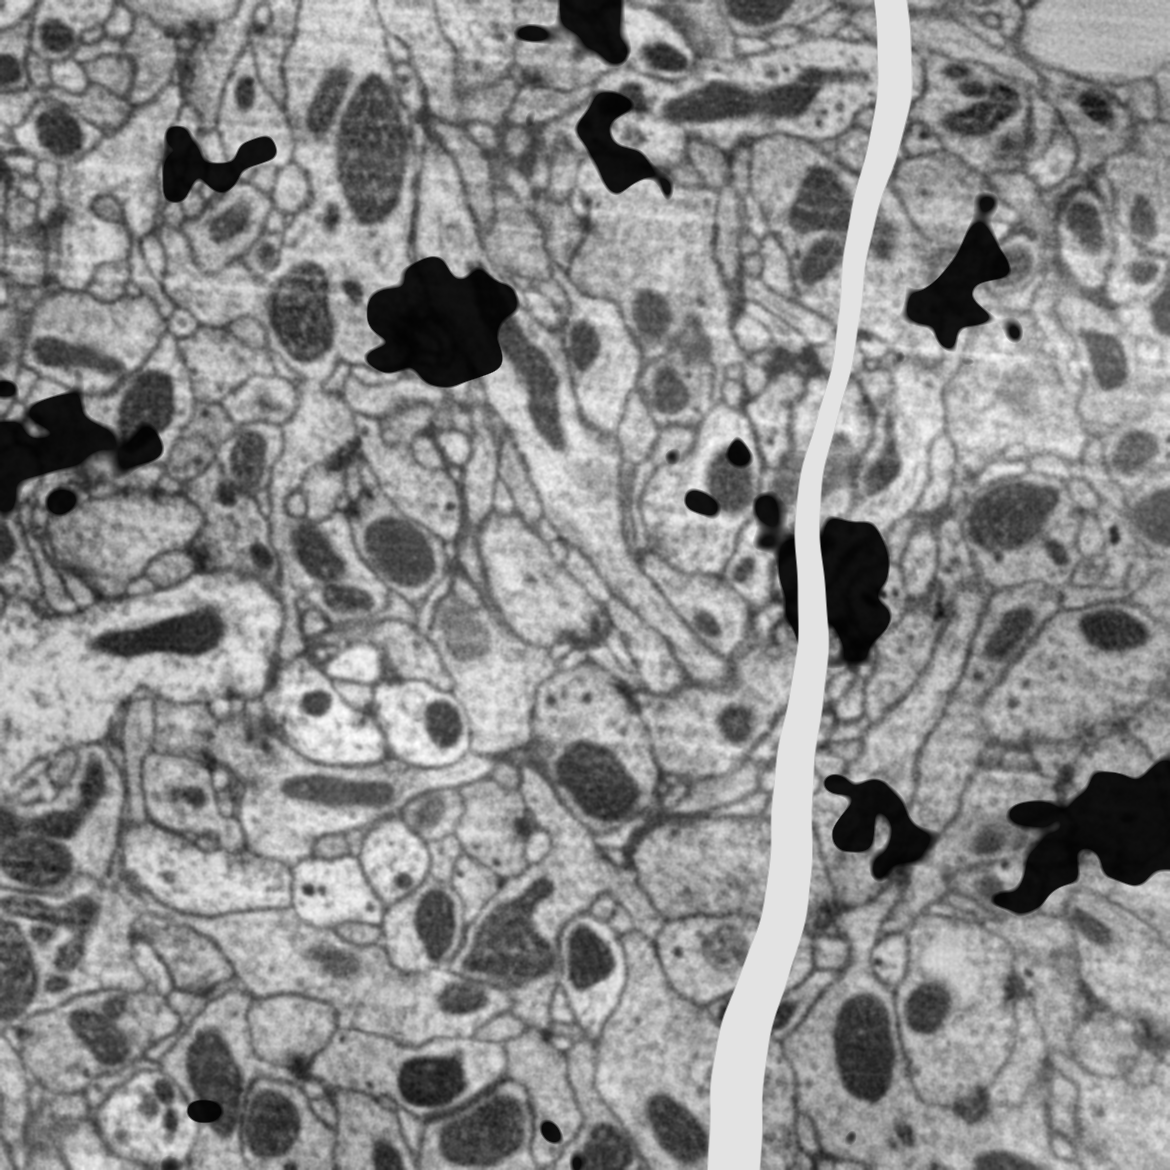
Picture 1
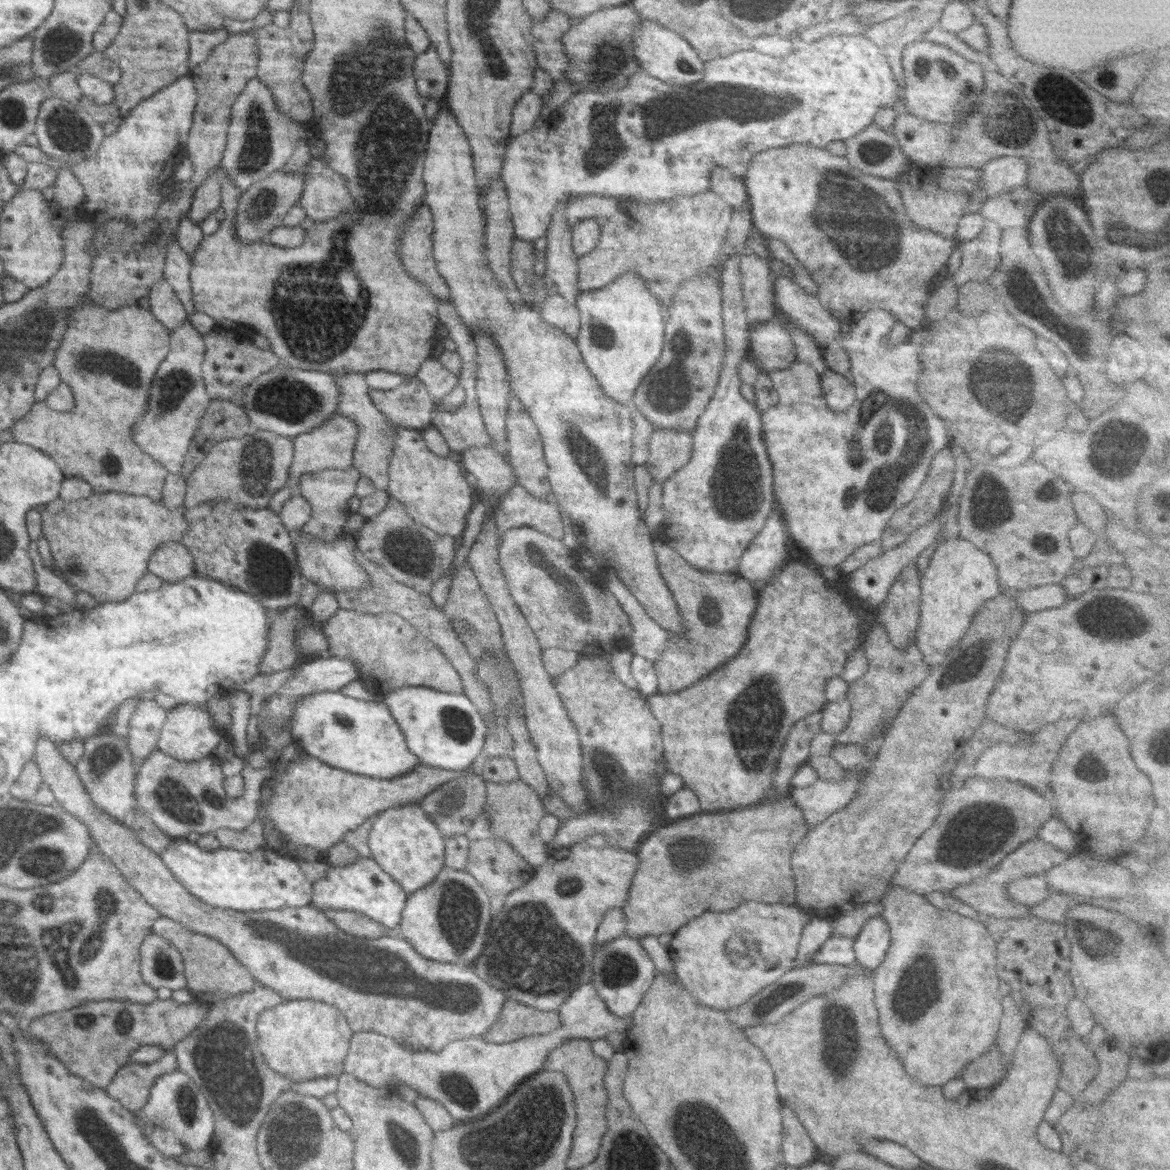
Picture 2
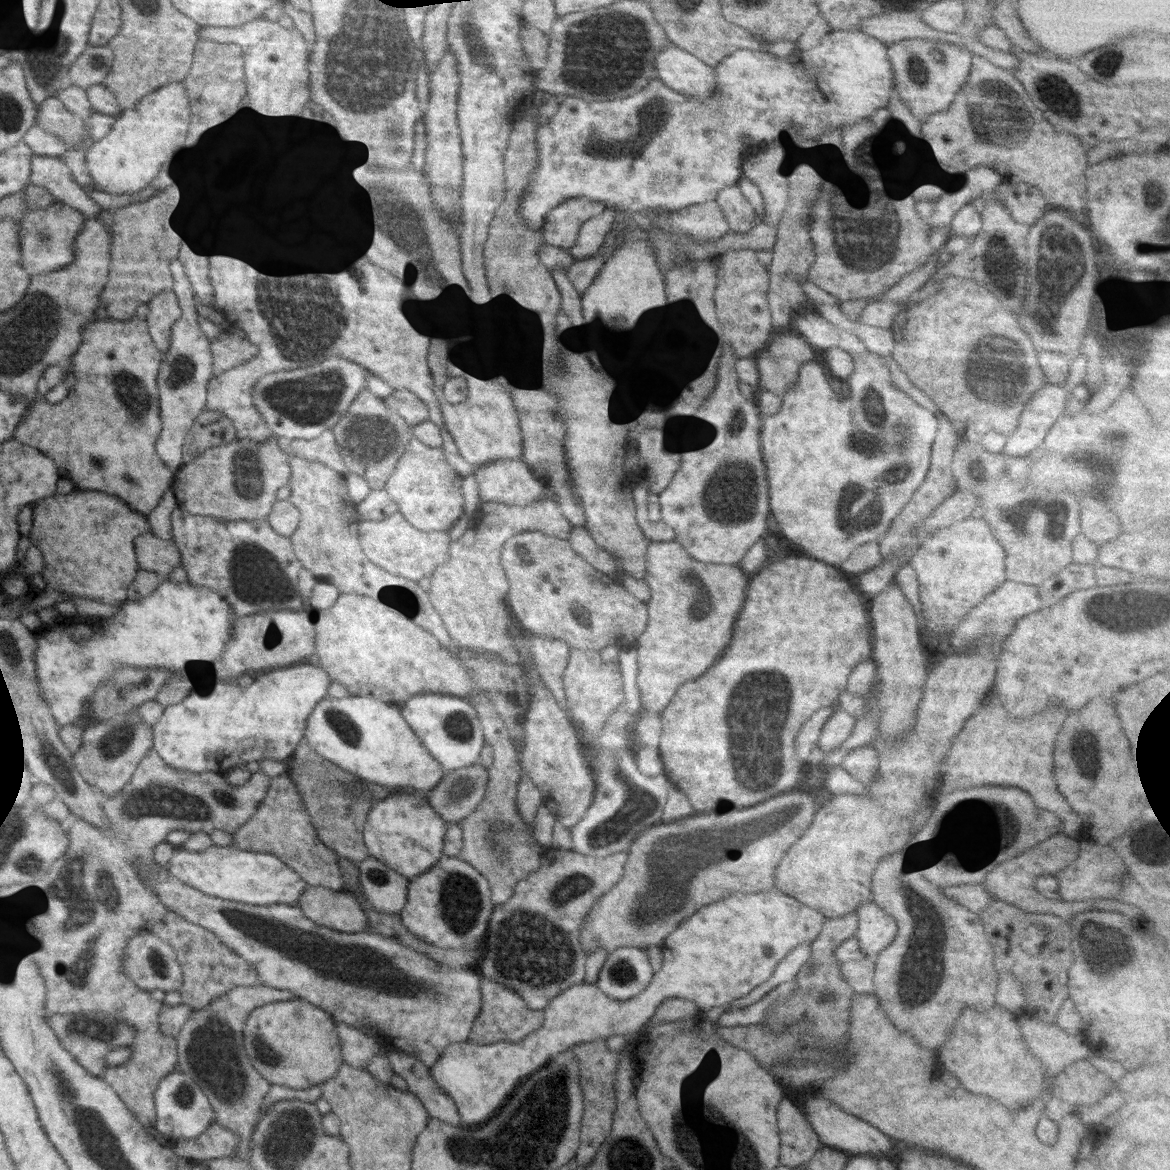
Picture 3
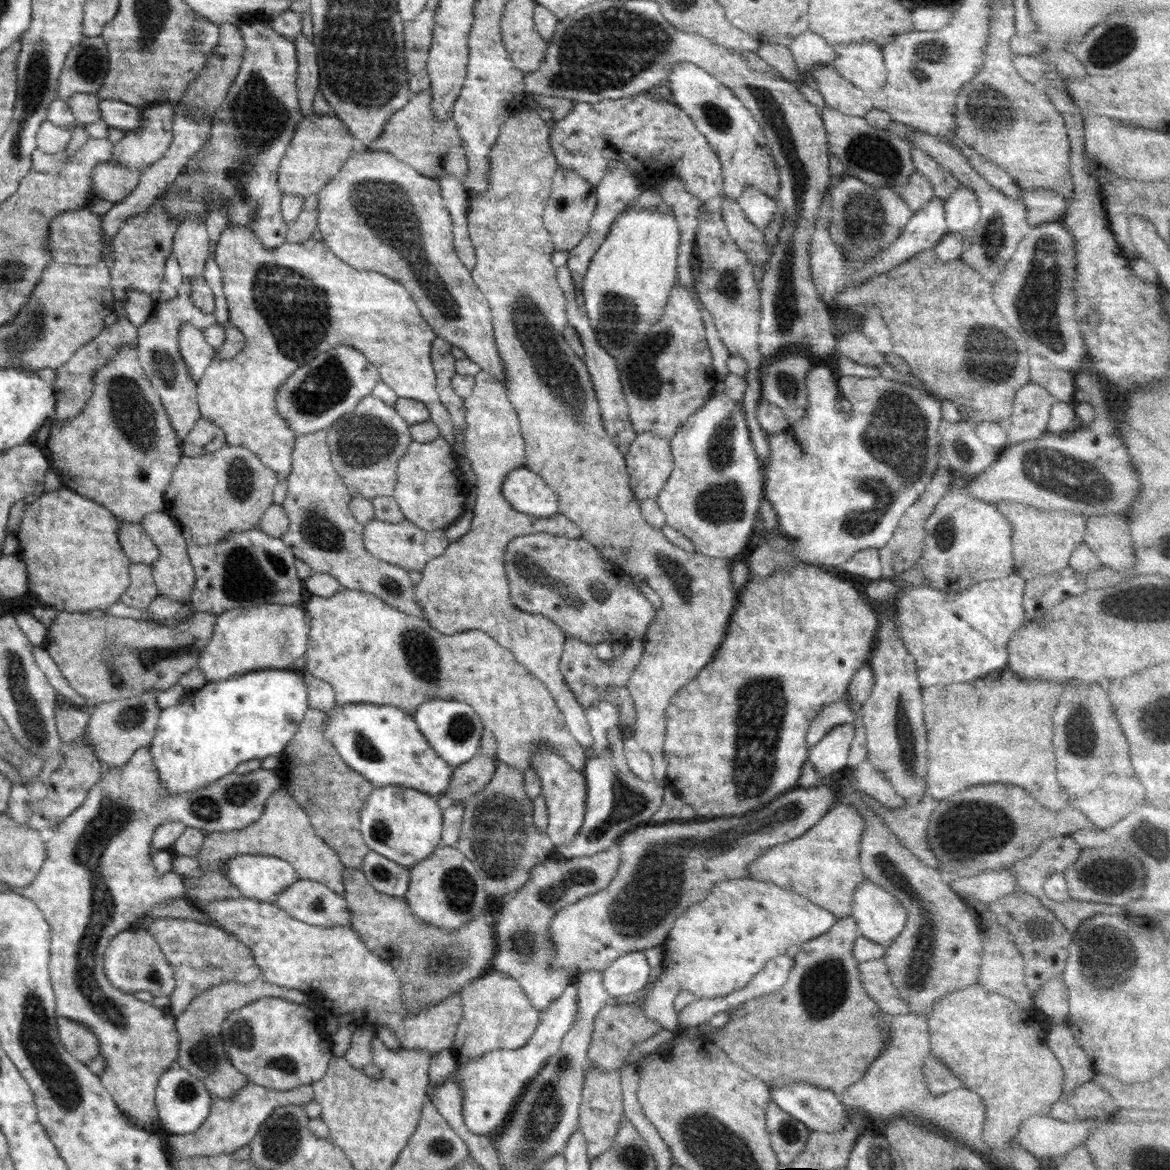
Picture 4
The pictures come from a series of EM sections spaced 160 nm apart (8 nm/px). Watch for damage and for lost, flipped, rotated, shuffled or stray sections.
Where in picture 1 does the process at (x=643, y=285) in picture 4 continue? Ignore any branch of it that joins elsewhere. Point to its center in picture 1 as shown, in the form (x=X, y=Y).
(x=606, y=363)

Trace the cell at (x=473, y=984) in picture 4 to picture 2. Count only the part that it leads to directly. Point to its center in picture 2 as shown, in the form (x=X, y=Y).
(x=518, y=1021)

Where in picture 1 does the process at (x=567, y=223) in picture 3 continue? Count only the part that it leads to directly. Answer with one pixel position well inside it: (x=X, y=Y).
(x=650, y=243)

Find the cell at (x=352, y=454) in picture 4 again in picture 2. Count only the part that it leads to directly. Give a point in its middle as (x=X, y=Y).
(x=375, y=446)

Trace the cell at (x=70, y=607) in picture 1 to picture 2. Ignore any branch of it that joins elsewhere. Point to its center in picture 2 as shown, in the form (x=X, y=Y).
(x=49, y=583)

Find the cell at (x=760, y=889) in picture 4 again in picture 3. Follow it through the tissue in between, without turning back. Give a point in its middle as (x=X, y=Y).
(x=718, y=956)

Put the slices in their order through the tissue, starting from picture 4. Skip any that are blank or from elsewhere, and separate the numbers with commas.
4, 3, 2, 1

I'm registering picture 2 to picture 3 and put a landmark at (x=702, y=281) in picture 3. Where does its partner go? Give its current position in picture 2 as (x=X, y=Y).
(x=702, y=281)

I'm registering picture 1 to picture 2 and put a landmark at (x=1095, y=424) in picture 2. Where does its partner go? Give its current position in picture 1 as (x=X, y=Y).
(x=1104, y=425)

